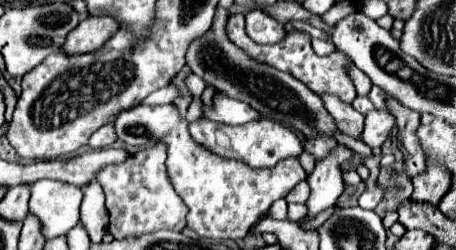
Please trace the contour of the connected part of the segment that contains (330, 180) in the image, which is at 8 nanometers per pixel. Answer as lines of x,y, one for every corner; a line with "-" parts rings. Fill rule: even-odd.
337,145
335,153
327,157
327,161
317,161
315,171
307,179
311,187
311,195
307,199
307,215
299,221
301,229
309,225
323,209
337,203
339,195
345,189
339,165
347,159
351,159
351,151
345,145

